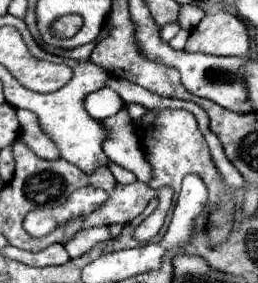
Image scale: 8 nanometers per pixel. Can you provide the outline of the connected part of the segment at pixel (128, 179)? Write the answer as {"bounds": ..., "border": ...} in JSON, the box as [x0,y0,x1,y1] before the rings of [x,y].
{"bounds":[110,163,136,183],"border":[[[110,163],[110,171],[112,171],[112,175],[116,177],[116,181],[120,181],[120,183],[134,183],[134,181],[136,181],[136,175],[130,173],[130,171],[126,171],[126,169],[120,167],[120,165]]]}

